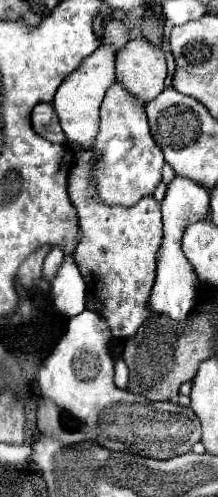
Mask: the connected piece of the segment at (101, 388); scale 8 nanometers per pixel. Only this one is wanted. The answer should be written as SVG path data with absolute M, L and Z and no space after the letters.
M97 339L97 343L93 343L93 347L97 347L97 375L93 375L93 379L65 379L61 371L45 371L45 365L41 365L37 375L41 395L51 399L61 411L77 417L87 439L109 451L125 451L153 459L169 459L189 453L191 447L201 441L201 423L193 409L171 401L147 401L141 395L117 389L113 383L113 359L107 345L109 339Z

